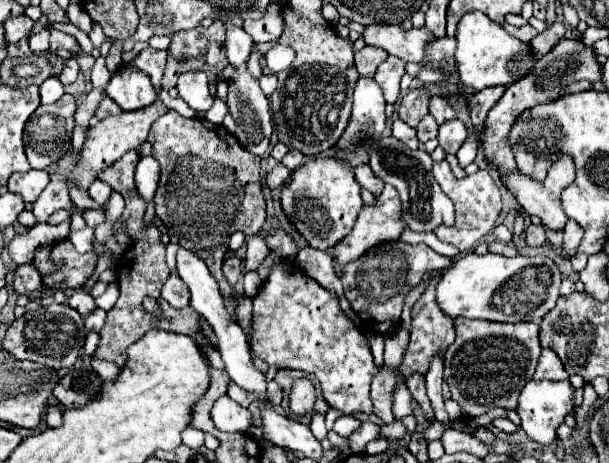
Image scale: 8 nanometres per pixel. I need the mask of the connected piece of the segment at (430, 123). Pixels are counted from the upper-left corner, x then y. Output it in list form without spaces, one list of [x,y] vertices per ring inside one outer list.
[[[427,115],[427,117],[417,125],[417,137],[419,137],[419,141],[425,143],[425,141],[437,137],[437,129],[439,129],[439,125],[435,123],[435,119],[433,119],[431,115]]]

